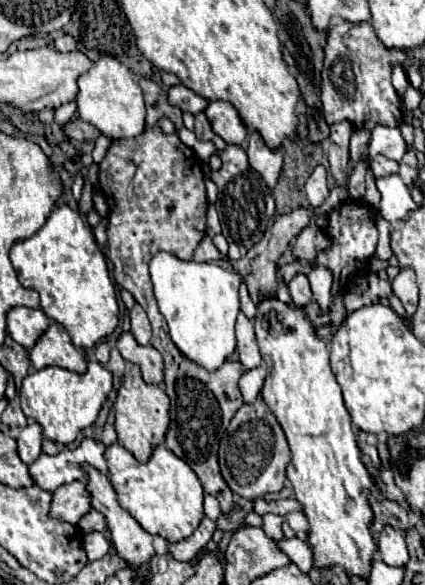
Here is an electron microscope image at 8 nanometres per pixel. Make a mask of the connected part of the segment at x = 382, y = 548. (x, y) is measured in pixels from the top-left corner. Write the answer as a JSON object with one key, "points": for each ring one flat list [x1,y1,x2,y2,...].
{"points":[[385,525,385,529,379,533,377,553,387,565,393,567,405,567,405,563,409,561,405,537,399,529,393,529,391,525]]}

